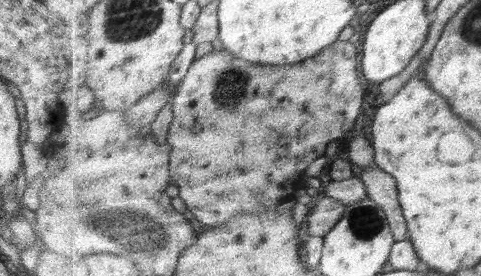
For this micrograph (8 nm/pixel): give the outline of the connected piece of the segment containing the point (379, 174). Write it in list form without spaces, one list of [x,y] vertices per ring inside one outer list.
[[[377,163],[363,169],[362,180],[366,182],[369,197],[389,214],[389,220],[398,242],[409,239],[409,225],[402,207],[398,180]]]

